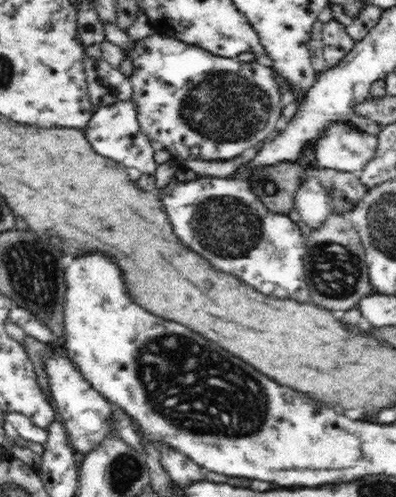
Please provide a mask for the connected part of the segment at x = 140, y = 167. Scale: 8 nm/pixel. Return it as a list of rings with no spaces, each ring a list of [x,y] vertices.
[[[132,99],[96,107],[90,125],[84,132],[98,154],[122,163],[133,173],[155,174],[157,162],[154,160],[153,143],[139,126],[138,107]]]

